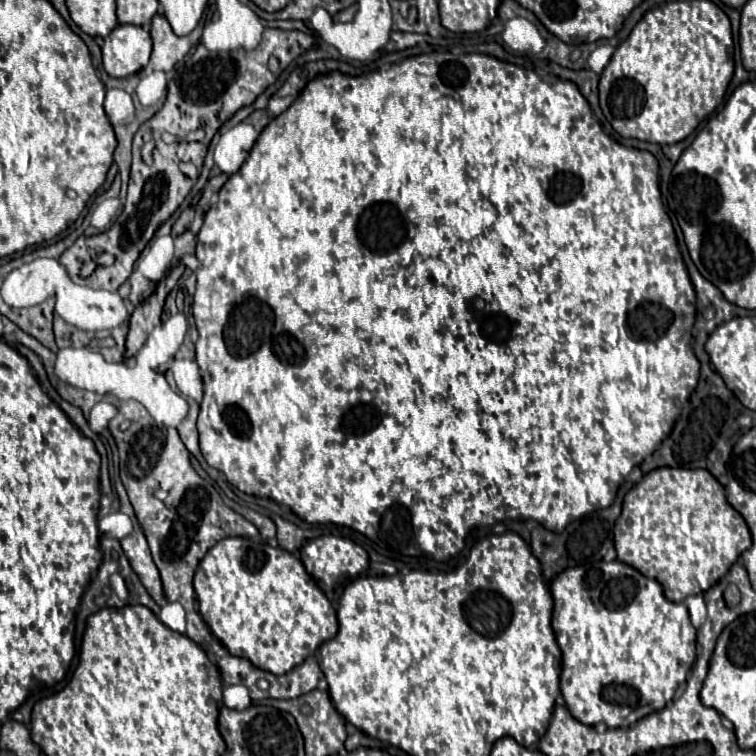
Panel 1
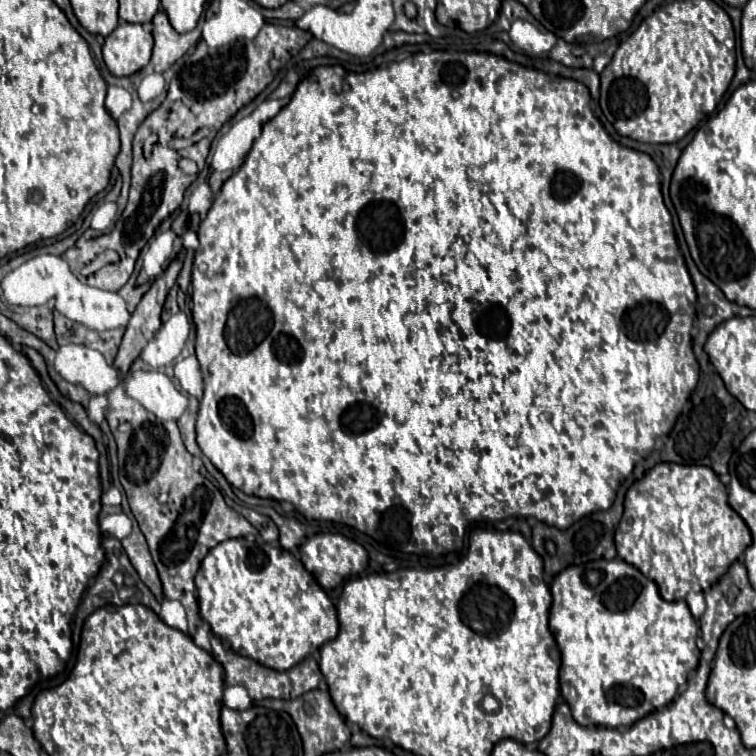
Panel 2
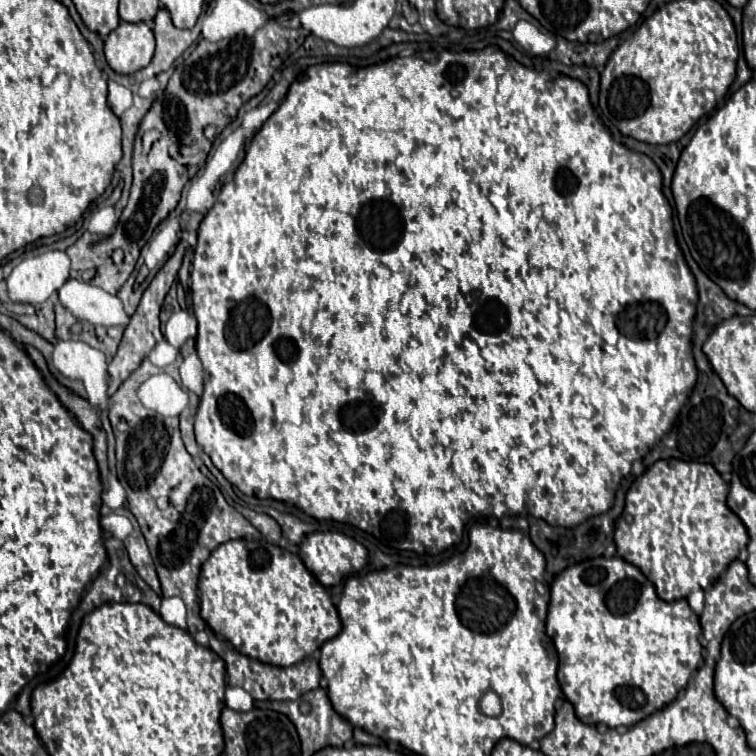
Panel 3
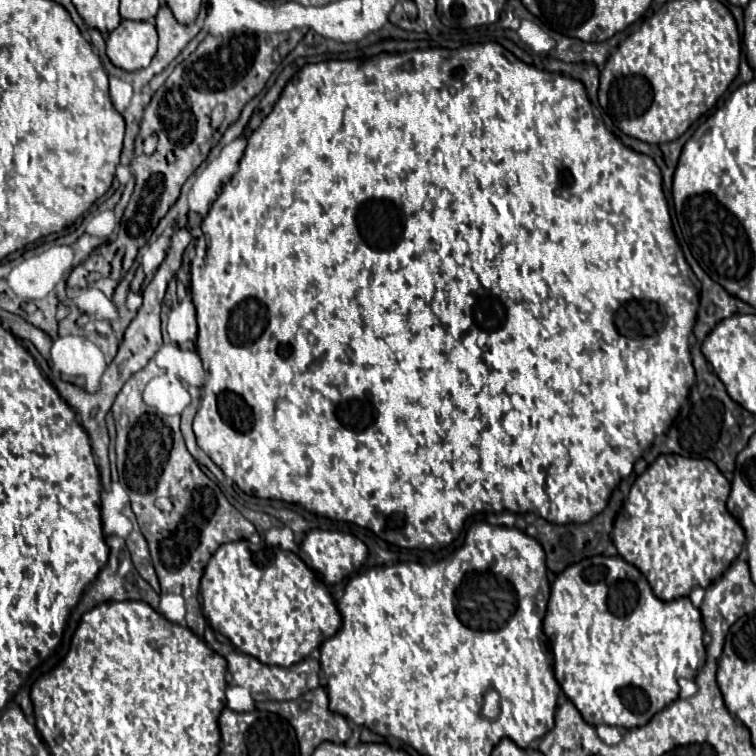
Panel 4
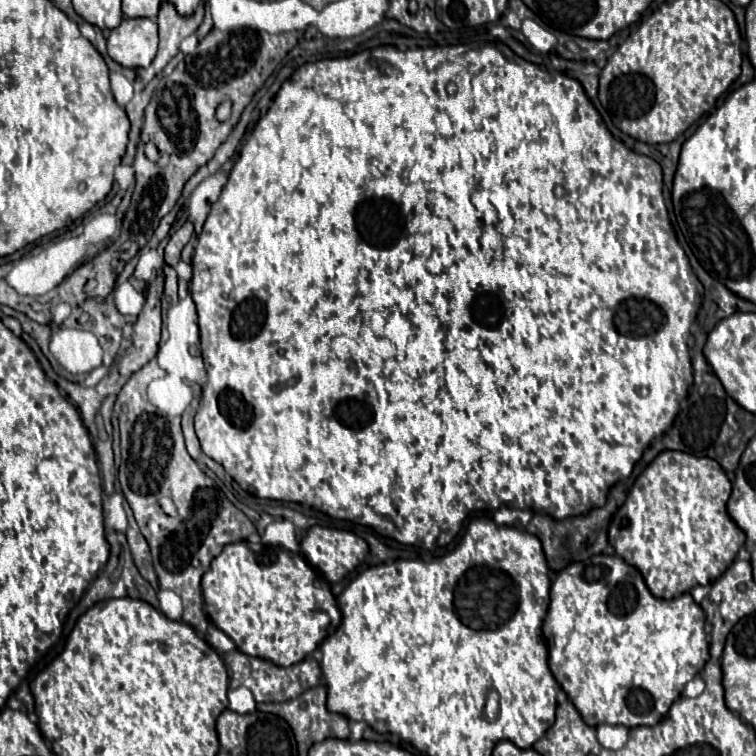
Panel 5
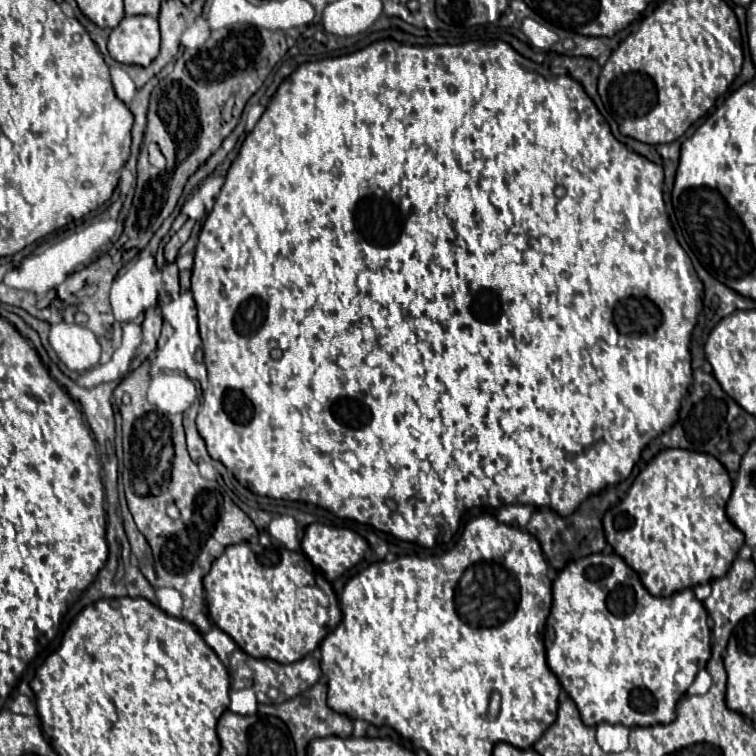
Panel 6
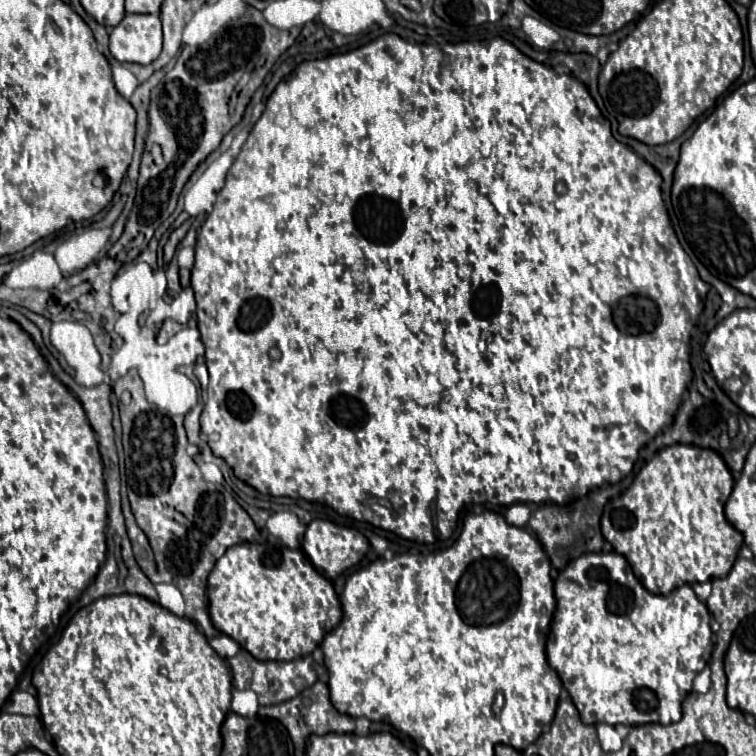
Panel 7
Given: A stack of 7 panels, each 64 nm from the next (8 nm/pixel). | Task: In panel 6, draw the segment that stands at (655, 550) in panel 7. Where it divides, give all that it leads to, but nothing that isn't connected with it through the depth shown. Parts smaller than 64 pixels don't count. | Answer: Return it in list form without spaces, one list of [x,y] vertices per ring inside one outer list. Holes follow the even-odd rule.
[[[664,448],[636,476],[628,494],[612,506],[602,520],[608,544],[624,562],[636,570],[646,590],[654,596],[670,596],[682,588],[708,584],[726,576],[730,564],[744,544],[744,534],[726,518],[724,506],[732,492],[732,480],[726,468],[714,456],[704,452],[688,452],[682,448]]]

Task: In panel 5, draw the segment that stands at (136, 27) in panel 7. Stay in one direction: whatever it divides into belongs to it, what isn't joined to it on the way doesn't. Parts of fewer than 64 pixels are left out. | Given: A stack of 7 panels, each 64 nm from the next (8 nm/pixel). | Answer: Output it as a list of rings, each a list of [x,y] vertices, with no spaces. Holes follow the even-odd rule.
[[[124,18],[108,36],[108,56],[126,68],[146,68],[158,50],[158,24],[150,18]]]

